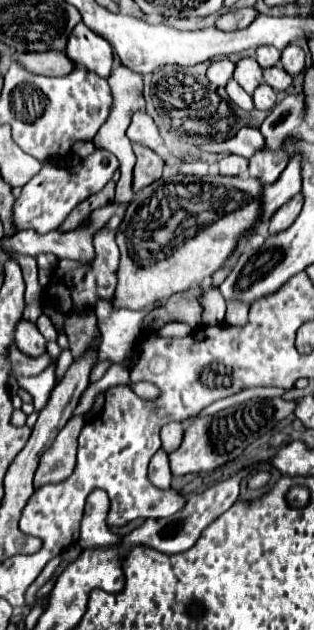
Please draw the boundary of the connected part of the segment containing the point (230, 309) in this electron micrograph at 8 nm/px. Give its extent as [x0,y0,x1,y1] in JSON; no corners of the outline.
[225,301,249,325]

